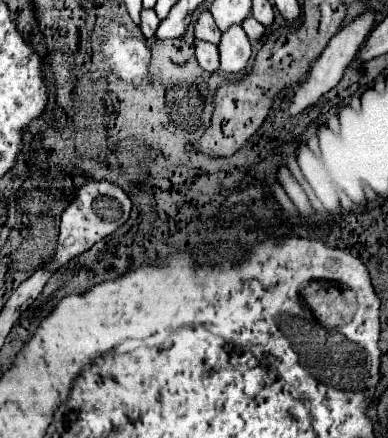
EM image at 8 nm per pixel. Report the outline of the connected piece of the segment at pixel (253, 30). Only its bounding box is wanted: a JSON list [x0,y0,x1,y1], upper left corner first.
[242,18,266,40]

